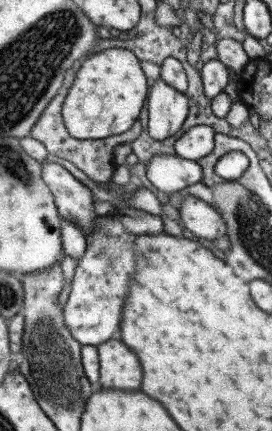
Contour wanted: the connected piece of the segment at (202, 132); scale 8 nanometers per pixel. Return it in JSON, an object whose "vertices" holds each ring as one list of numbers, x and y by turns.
{"vertices":[[194,125,174,138,173,150,175,155,186,160,198,161,206,157,214,147,214,130,211,125]]}

